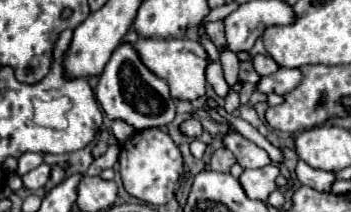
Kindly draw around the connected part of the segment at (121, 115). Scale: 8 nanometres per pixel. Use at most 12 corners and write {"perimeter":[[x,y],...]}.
{"perimeter":[[131,43],[113,51],[95,87],[109,119],[139,131],[175,117],[169,83]]}

